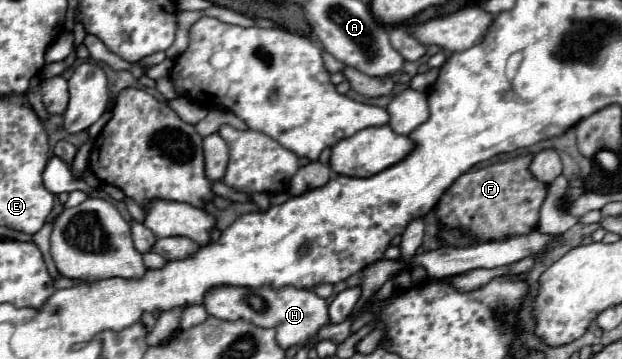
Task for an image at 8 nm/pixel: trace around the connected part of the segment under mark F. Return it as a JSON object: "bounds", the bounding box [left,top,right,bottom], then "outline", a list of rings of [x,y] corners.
{"bounds":[436,155,548,241],"outline":[[[524,155],[460,175],[438,201],[436,215],[440,225],[450,229],[466,229],[484,241],[504,239],[510,235],[528,235],[534,231],[548,185],[530,175],[530,161],[532,155]]]}

